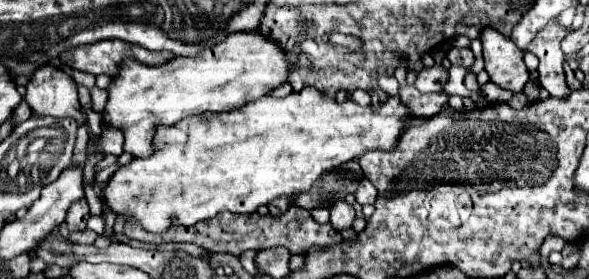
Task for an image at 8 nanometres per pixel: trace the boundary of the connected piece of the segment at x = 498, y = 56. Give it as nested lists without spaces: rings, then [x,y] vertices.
[[[492,27],[482,29],[480,41],[484,49],[484,71],[490,75],[490,81],[502,89],[520,93],[528,83],[528,69],[522,61],[524,53],[510,37]]]

